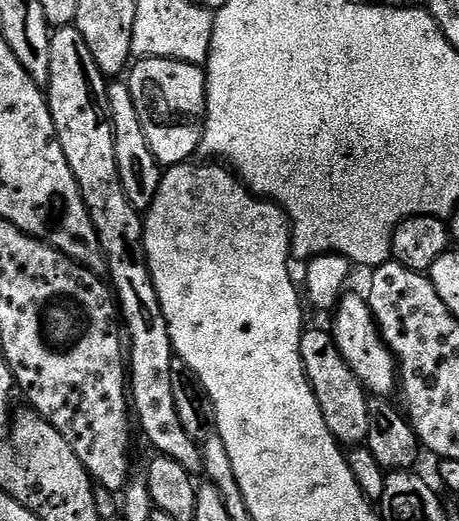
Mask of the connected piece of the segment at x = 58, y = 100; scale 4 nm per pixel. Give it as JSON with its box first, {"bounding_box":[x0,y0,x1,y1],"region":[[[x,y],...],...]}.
{"bounding_box":[44,24,203,472],"region":[[[71,24],[68,26],[57,27],[50,35],[50,51],[52,52],[52,60],[50,61],[50,85],[45,87],[44,93],[50,104],[52,112],[52,120],[54,127],[58,133],[60,140],[60,148],[64,148],[64,160],[68,160],[68,168],[72,168],[72,176],[76,176],[76,184],[82,193],[84,204],[90,213],[92,224],[98,233],[98,239],[102,245],[102,255],[106,258],[105,273],[110,274],[108,277],[109,285],[112,287],[112,293],[116,299],[116,305],[120,311],[120,322],[124,327],[125,333],[128,335],[128,394],[132,399],[132,412],[136,417],[136,422],[142,425],[142,430],[146,433],[146,438],[155,446],[157,453],[164,458],[176,460],[176,464],[180,464],[184,469],[191,472],[198,472],[203,469],[202,452],[199,443],[192,440],[192,436],[188,436],[188,432],[184,432],[184,427],[180,425],[180,416],[176,416],[176,400],[172,400],[172,359],[176,356],[174,346],[170,342],[168,336],[168,324],[164,320],[164,312],[160,308],[160,300],[156,296],[156,288],[152,284],[152,276],[150,269],[146,263],[146,249],[144,248],[144,240],[142,239],[142,227],[144,218],[140,211],[133,206],[128,200],[128,196],[124,196],[124,184],[120,184],[120,168],[116,164],[116,144],[114,143],[114,121],[110,119],[110,91],[108,89],[108,78],[100,72],[100,68],[96,64],[96,60],[92,57],[92,51],[88,49],[88,44],[84,44],[84,36],[80,36],[77,25]]]}

